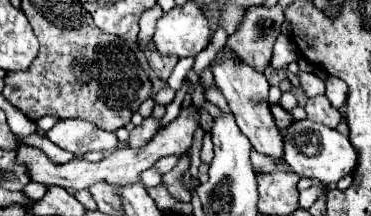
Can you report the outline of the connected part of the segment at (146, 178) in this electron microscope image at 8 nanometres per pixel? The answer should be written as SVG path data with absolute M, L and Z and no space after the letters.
M149 168L149 170L145 170L145 172L141 172L141 184L145 186L145 188L153 188L153 186L157 186L157 184L161 184L161 174L157 172L153 172L153 168Z

